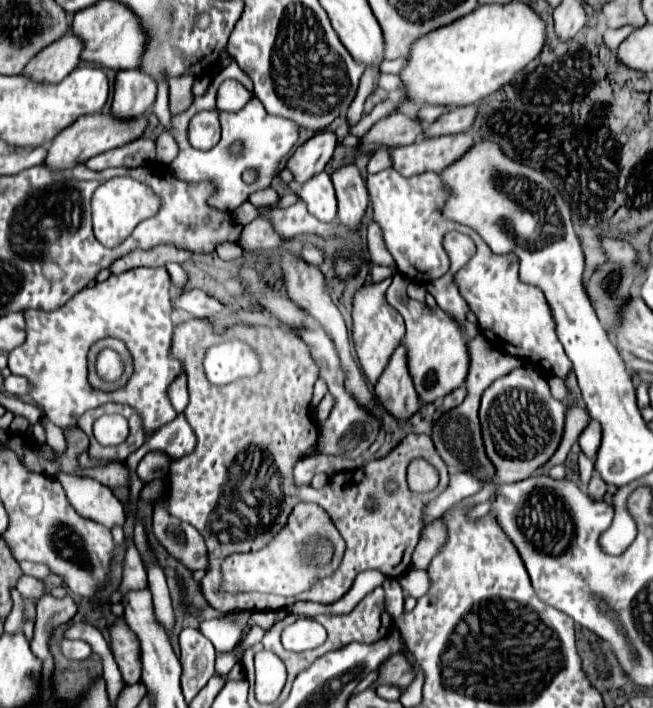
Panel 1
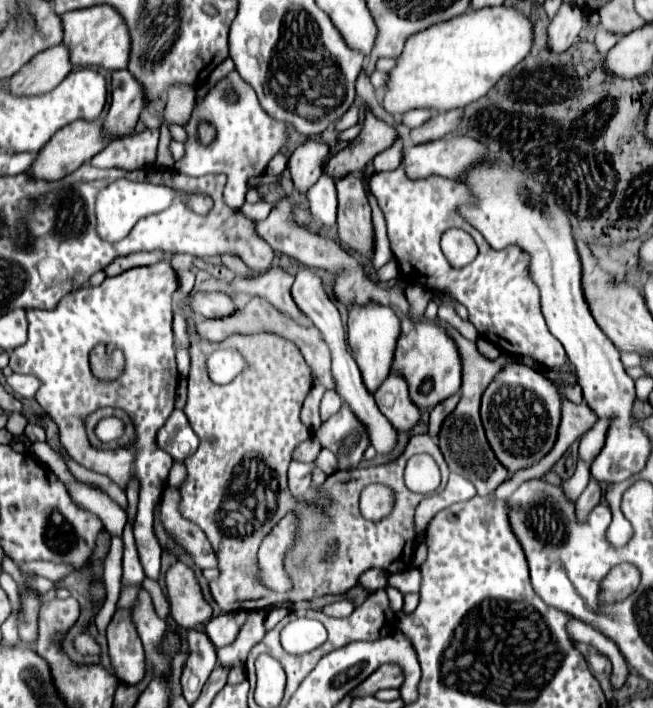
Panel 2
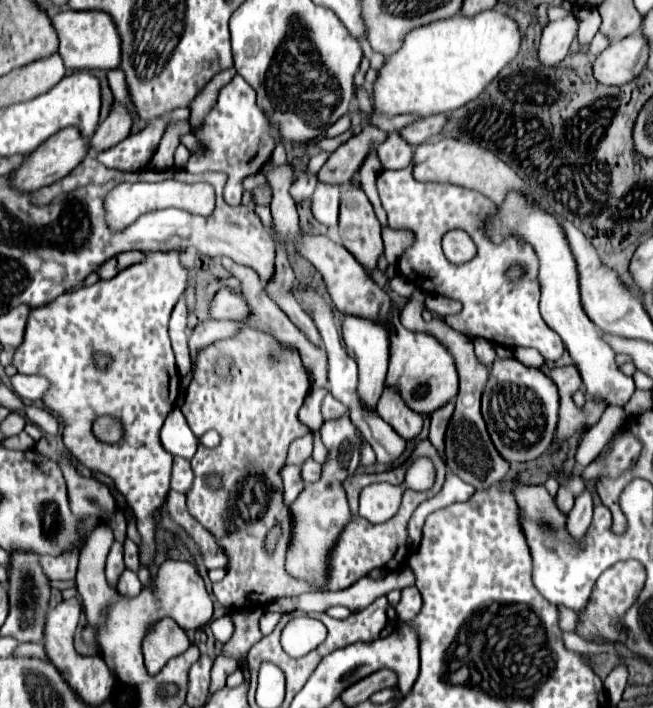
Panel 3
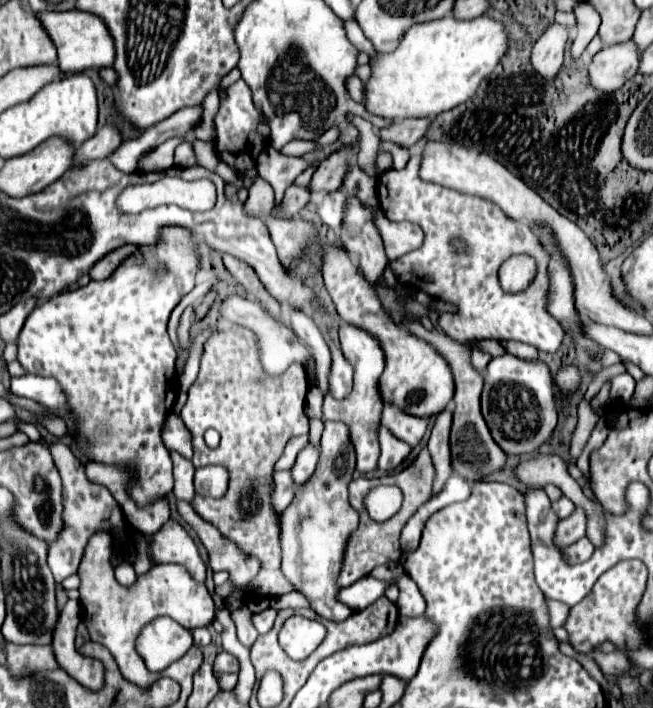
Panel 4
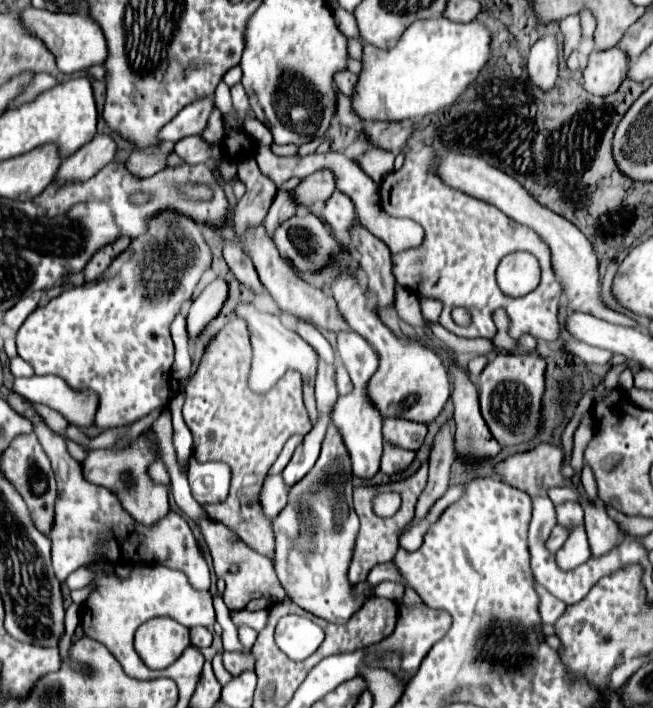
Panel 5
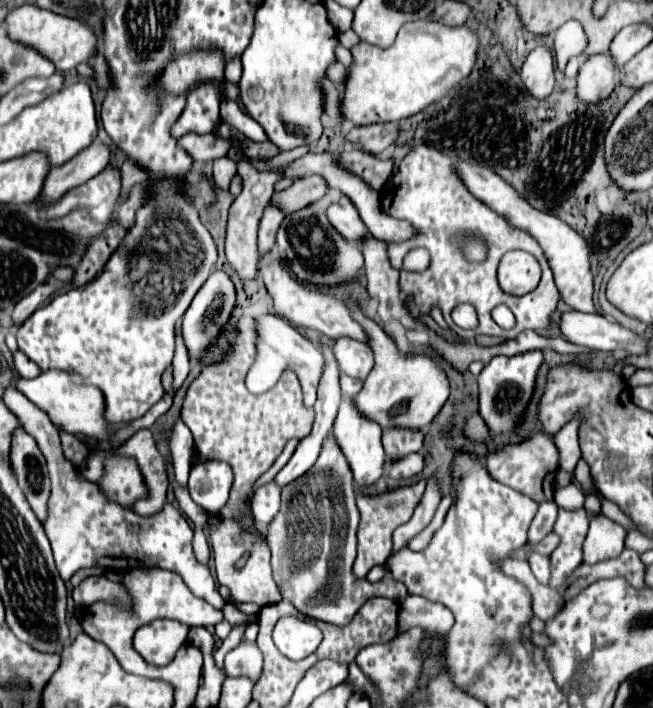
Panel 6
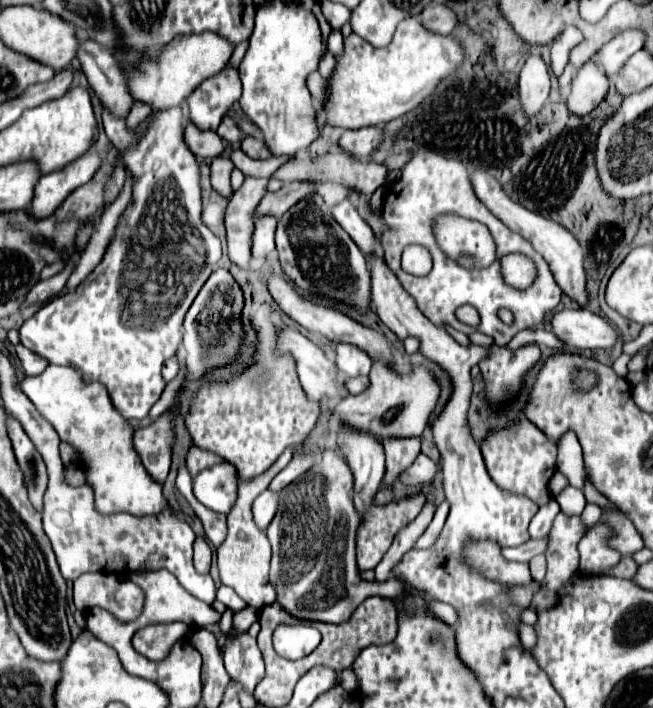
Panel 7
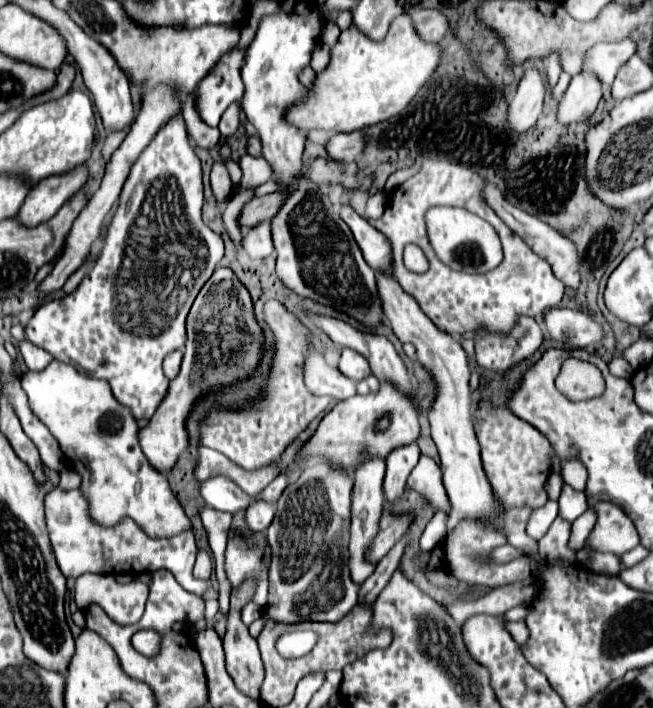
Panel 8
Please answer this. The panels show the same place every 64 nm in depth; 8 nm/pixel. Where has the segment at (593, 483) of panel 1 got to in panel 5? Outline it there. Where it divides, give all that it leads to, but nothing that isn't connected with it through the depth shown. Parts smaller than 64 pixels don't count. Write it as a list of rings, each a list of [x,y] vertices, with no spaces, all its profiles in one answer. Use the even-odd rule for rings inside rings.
[[[556,526],[550,534],[550,538],[546,540],[546,550],[550,552],[556,552],[558,548],[562,548],[562,544],[566,542],[568,538],[568,528],[562,528],[562,526]]]

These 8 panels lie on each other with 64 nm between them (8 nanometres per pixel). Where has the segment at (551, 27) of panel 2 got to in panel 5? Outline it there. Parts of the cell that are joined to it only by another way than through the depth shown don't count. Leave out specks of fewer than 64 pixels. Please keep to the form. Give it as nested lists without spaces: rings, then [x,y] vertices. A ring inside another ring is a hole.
[[[554,36],[540,38],[528,54],[526,68],[534,86],[546,92],[554,88],[554,82],[558,78],[558,40]]]

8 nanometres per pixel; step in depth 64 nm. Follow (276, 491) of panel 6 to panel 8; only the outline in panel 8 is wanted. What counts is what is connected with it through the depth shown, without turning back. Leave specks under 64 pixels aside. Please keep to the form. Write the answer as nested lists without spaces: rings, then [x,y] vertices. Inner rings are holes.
[[[260,502],[260,504],[254,504],[246,510],[246,524],[254,530],[254,532],[264,532],[270,522],[274,518],[274,508],[272,504],[268,502]]]

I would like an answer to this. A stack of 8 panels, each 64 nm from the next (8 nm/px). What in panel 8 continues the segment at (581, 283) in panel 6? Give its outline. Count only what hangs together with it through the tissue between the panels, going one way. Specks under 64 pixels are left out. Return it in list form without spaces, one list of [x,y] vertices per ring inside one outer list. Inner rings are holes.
[[[486,182],[484,196],[486,196],[488,204],[496,210],[496,214],[502,216],[502,220],[510,226],[510,230],[518,232],[518,236],[520,236],[538,256],[546,258],[548,264],[552,266],[554,274],[556,274],[568,288],[574,288],[574,290],[576,290],[578,284],[580,284],[580,262],[578,262],[578,254],[576,254],[574,244],[572,244],[568,238],[564,238],[560,232],[556,232],[554,228],[550,228],[546,222],[542,222],[542,220],[538,220],[536,216],[530,216],[528,212],[524,212],[524,210],[512,206],[510,202],[506,202],[504,196],[498,192],[498,188],[496,188],[494,184]]]

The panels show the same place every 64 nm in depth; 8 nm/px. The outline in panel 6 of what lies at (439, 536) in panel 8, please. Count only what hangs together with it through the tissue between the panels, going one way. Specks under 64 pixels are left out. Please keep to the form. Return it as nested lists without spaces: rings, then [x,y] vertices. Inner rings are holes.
[[[444,496],[442,502],[440,502],[440,506],[438,506],[438,510],[436,510],[436,514],[434,514],[434,518],[432,518],[432,522],[430,522],[430,524],[428,524],[416,538],[410,540],[410,544],[408,544],[410,550],[422,550],[422,548],[426,548],[426,544],[430,544],[434,532],[442,526],[444,516],[446,516],[450,504],[452,504],[452,498],[450,498],[450,496]]]

